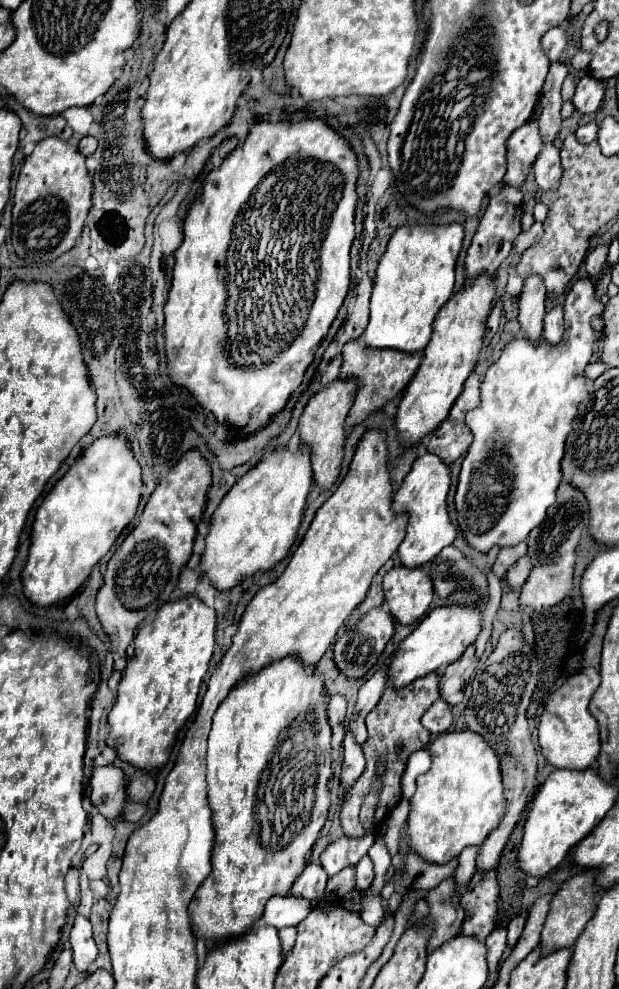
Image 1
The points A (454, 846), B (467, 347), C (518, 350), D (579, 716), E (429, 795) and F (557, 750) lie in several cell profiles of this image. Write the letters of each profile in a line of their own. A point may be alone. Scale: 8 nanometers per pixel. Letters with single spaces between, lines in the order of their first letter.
A E
B
C
D F

